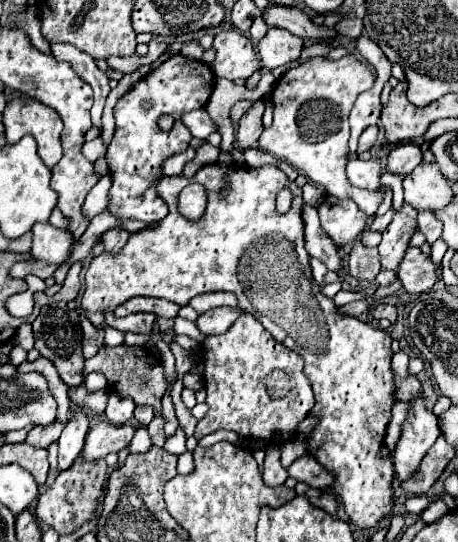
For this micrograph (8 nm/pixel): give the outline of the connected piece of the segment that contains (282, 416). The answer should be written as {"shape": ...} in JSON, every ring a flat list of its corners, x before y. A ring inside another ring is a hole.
{"shape":[[243,313,223,335,207,337,201,345,199,357,205,361,209,411,197,423,195,439,217,429,227,429,255,439,267,439,267,433,273,433,271,441,281,445,293,439,299,423,315,405,311,383,303,373,303,357,277,343,255,317,249,317,249,313],[273,369,293,373,293,387,283,399,271,399,265,389,265,377,273,373]]}

